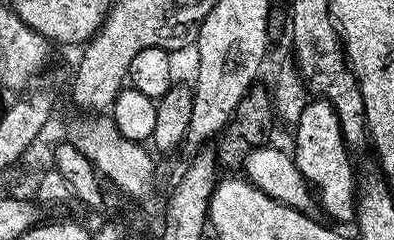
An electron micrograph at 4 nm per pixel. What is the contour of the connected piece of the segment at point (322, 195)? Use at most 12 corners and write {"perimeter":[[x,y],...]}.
{"perimeter":[[310,97],[291,157],[329,218],[357,217],[335,108]]}

